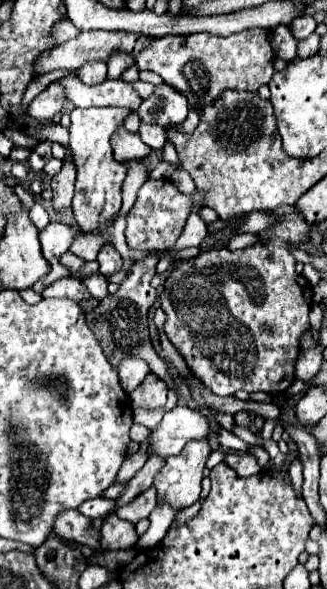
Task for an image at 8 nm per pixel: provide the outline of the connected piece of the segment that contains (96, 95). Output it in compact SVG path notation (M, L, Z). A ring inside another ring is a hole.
M68 73L66 77L62 77L54 83L64 87L66 99L74 107L114 105L114 107L128 107L128 109L136 111L142 103L142 99L136 95L136 91L132 91L130 83L126 83L122 79L118 79L118 81L106 79L100 85L86 85L80 81L80 77L76 73Z

